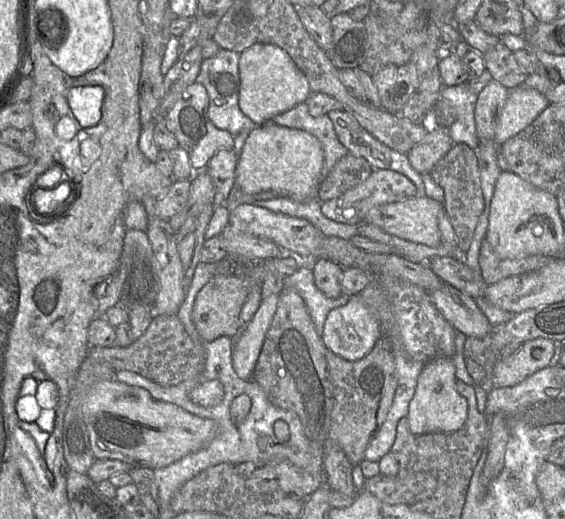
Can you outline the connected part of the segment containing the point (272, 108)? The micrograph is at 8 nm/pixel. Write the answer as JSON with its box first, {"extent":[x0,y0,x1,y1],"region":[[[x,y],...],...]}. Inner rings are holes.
{"extent":[239,43,311,126],"region":[[[257,43],[243,51],[239,59],[239,77],[239,108],[257,126],[305,102],[311,94],[304,73],[282,48],[273,44]]]}

